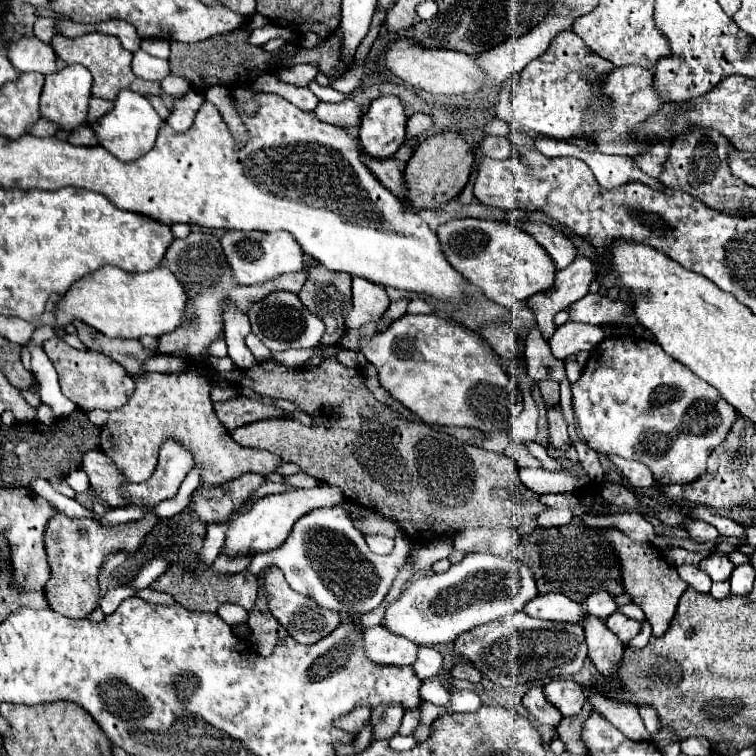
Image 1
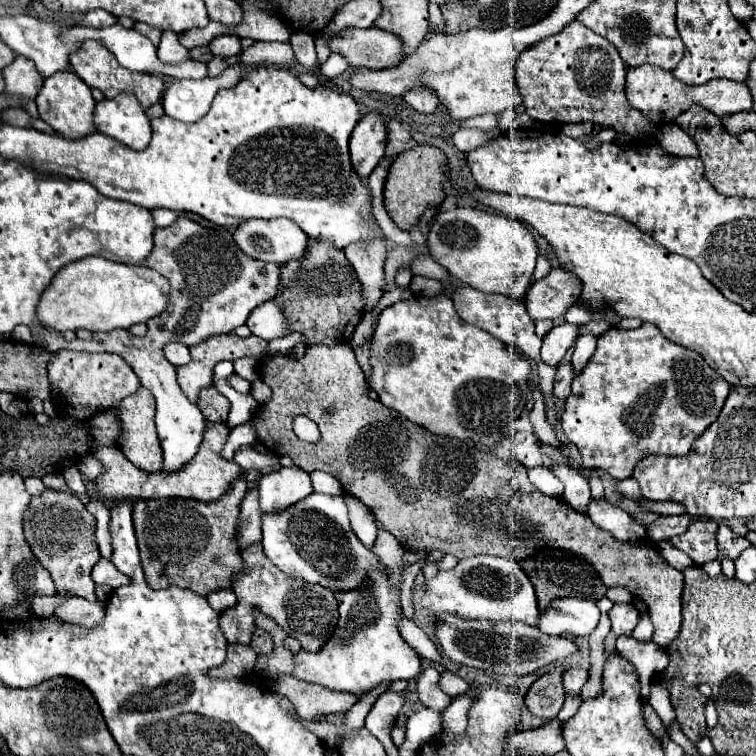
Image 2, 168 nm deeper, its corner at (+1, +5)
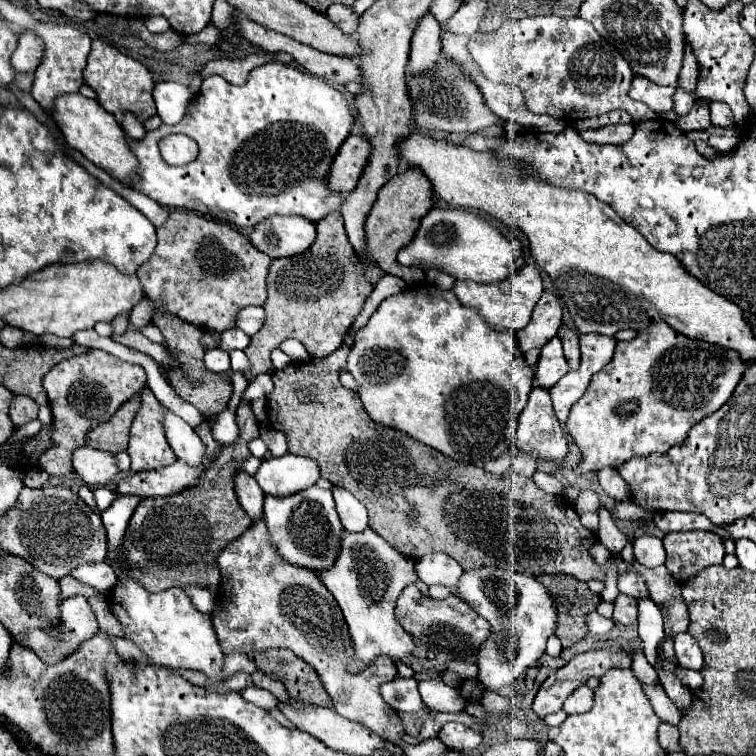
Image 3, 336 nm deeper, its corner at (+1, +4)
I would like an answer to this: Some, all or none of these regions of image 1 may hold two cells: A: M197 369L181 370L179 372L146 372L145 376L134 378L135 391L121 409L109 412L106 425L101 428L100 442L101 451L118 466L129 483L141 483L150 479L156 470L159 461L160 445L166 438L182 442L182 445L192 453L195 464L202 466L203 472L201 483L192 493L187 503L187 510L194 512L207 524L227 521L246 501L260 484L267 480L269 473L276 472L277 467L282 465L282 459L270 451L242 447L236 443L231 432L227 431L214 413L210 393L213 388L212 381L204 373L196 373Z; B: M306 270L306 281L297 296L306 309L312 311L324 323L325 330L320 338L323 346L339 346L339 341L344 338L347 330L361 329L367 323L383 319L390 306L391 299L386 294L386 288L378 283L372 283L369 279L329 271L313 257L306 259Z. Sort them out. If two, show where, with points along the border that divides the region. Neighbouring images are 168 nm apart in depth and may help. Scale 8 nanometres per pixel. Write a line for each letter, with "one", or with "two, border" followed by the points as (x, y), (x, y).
A: two, border (265, 476), (255, 472), (244, 472), (235, 478), (217, 484), (201, 482)
B: two, border (351, 276), (352, 303), (344, 319), (347, 329)

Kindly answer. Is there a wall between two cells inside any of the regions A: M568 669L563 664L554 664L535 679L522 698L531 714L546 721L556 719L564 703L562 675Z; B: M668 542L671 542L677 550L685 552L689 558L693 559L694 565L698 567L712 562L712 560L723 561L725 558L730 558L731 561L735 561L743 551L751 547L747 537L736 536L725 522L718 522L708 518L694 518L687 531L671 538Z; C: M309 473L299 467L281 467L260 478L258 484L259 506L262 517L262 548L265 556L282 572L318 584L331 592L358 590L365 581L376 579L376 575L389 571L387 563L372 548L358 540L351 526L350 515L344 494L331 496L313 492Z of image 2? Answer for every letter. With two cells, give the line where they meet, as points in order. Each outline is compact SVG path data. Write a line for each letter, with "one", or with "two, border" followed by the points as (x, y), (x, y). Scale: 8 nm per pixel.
A: one
B: two, border (719, 522), (715, 532), (716, 559)
C: two, border (312, 492), (282, 511), (267, 513), (263, 516)

